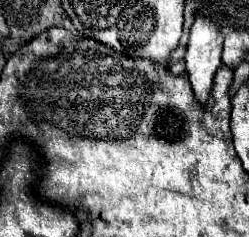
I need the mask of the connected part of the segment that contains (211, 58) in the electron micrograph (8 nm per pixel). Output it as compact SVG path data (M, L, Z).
M197 17L191 27L185 63L193 95L201 105L205 105L205 101L211 97L213 77L221 67L221 49L223 37L219 37L215 23L205 17Z

